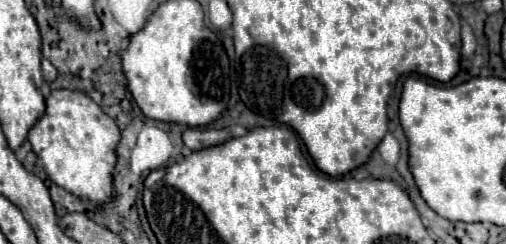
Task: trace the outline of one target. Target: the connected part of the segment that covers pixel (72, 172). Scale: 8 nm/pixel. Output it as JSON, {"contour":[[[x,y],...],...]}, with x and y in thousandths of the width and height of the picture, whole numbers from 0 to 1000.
{"contour":[[[103,369],[91,402],[91,459],[59,525],[55,582],[75,639],[95,730],[134,787],[202,836],[221,803],[221,689],[229,672],[229,590],[237,574],[229,500],[166,377]]]}

